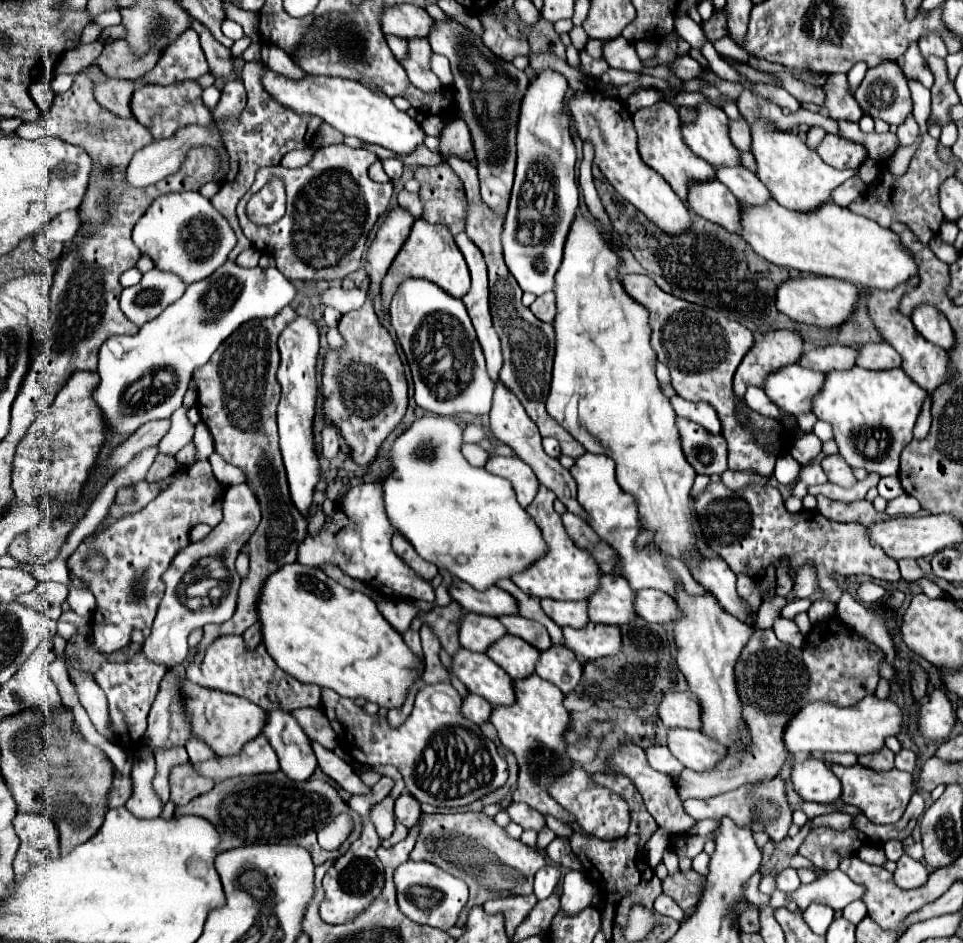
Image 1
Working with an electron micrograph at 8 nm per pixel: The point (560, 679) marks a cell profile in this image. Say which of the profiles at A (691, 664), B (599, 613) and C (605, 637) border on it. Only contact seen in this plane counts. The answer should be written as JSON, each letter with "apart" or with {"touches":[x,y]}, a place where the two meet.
{"A":"apart","B":"apart","C":{"touches":[573,652]}}

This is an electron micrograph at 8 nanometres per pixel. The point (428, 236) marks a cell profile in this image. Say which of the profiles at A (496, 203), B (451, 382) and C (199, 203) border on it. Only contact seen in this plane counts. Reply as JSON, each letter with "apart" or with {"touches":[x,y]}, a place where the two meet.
{"A":"apart","B":{"touches":[428,281]},"C":"apart"}

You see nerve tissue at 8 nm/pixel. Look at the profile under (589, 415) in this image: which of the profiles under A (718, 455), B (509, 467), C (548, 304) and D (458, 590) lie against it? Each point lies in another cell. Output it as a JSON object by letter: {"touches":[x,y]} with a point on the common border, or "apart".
{"A":{"touches":[681,448]},"B":"apart","C":{"touches":[556,307]},"D":"apart"}

